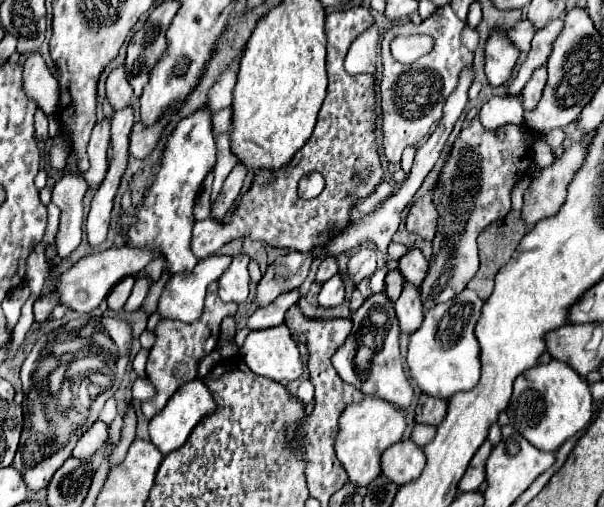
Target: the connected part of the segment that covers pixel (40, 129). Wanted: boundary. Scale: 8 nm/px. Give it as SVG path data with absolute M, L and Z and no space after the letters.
M41 108L35 112L35 136L37 140L47 140L47 116L41 112Z

